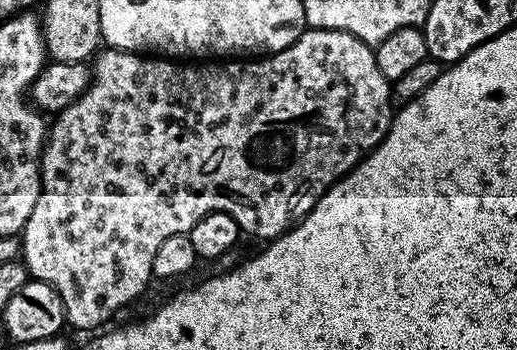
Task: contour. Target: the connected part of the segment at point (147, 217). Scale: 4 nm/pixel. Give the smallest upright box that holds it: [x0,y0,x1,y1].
[19,28,395,329]

